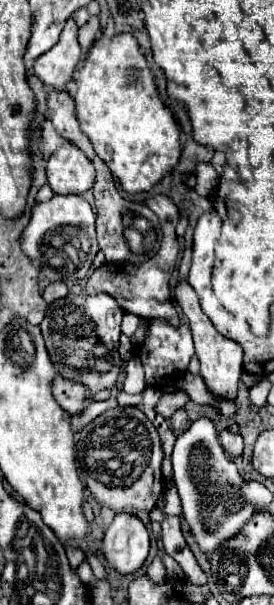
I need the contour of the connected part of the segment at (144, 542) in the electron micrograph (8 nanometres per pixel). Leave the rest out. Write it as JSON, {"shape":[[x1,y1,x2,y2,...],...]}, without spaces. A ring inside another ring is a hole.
{"shape":[[127,512,115,514,101,540,101,552,107,564,119,574,137,572,149,554,149,532,145,524]]}

